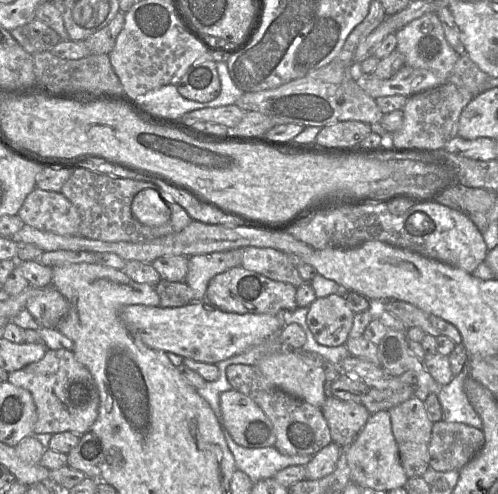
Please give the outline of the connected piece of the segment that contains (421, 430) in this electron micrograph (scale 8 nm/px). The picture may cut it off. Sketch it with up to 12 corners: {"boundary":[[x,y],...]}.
{"boundary":[[419,394],[387,410],[408,478],[429,466]]}

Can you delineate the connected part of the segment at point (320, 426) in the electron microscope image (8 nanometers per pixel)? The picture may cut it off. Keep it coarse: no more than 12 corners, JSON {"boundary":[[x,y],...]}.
{"boundary":[[233,364],[232,389],[270,419],[280,453],[332,442],[321,408],[283,391],[256,365]]}

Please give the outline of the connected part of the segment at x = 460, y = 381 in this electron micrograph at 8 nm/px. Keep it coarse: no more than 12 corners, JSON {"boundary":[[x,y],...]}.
{"boundary":[[466,364],[438,399],[442,420],[482,430],[482,420],[464,391]]}

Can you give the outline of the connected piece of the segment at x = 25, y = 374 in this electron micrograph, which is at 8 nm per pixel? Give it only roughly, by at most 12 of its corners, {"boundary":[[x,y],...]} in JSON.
{"boundary":[[72,351],[10,372],[37,411],[33,435],[83,435],[98,387]]}

